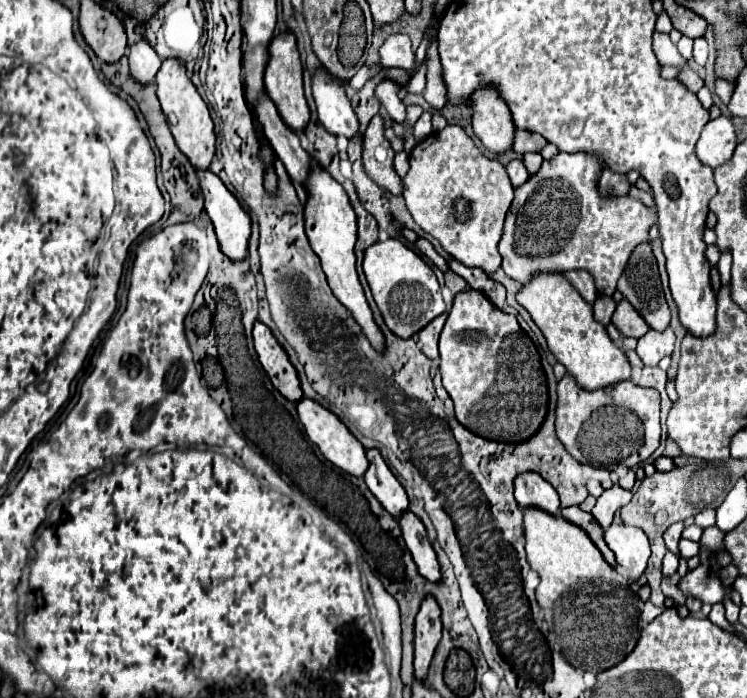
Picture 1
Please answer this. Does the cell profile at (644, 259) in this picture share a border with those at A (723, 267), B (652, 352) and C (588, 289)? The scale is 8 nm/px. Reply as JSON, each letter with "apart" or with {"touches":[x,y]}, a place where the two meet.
{"A":"apart","B":{"touches":[659,330]},"C":"apart"}

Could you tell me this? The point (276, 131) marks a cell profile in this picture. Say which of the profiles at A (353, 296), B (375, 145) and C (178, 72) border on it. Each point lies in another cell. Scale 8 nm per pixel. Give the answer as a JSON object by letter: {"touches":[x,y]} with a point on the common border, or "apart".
{"A":{"touches":[308,175]},"B":"apart","C":"apart"}

